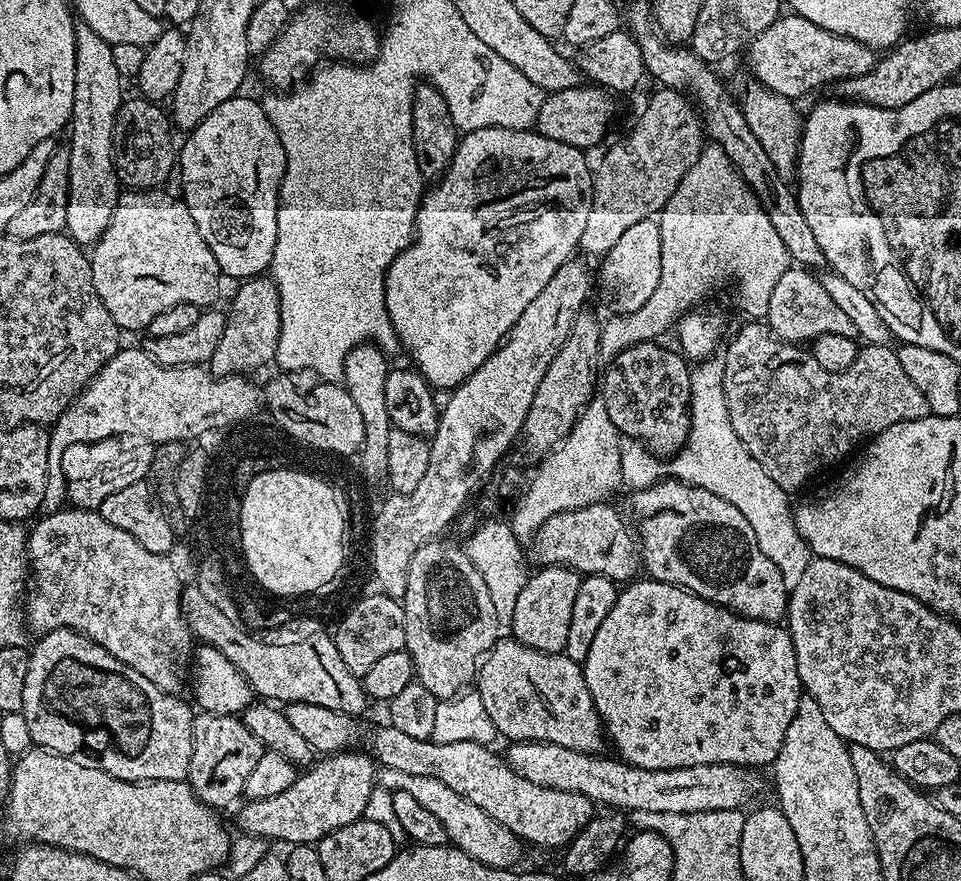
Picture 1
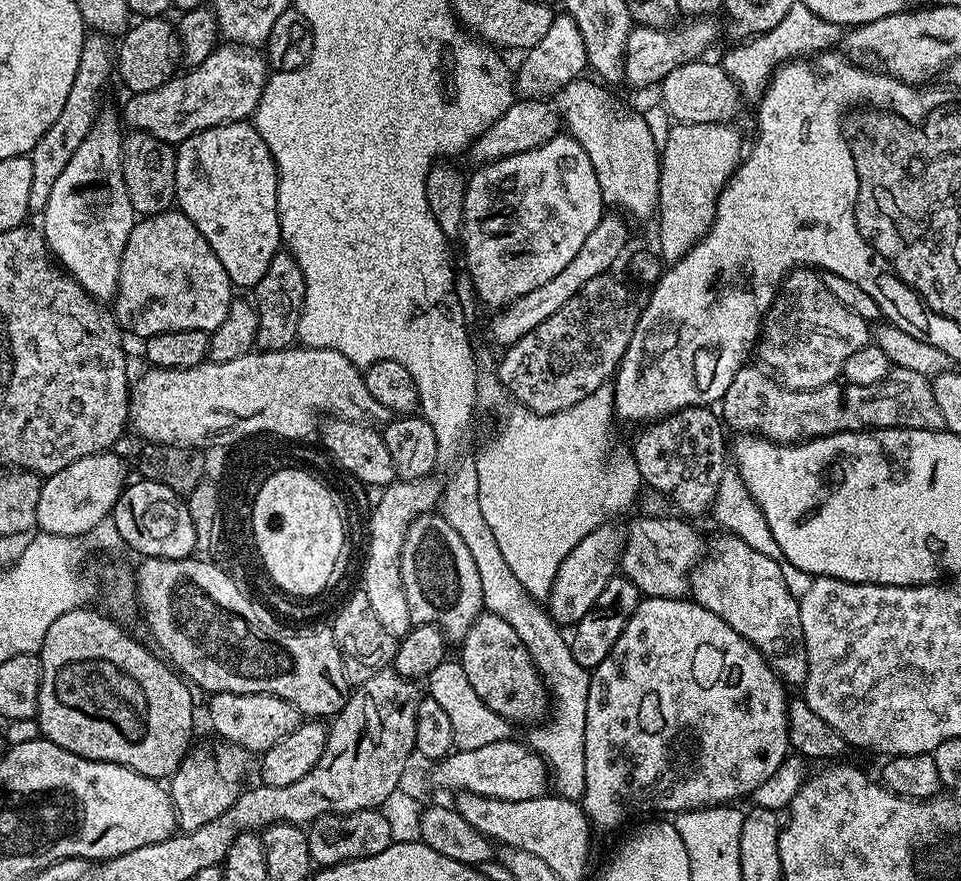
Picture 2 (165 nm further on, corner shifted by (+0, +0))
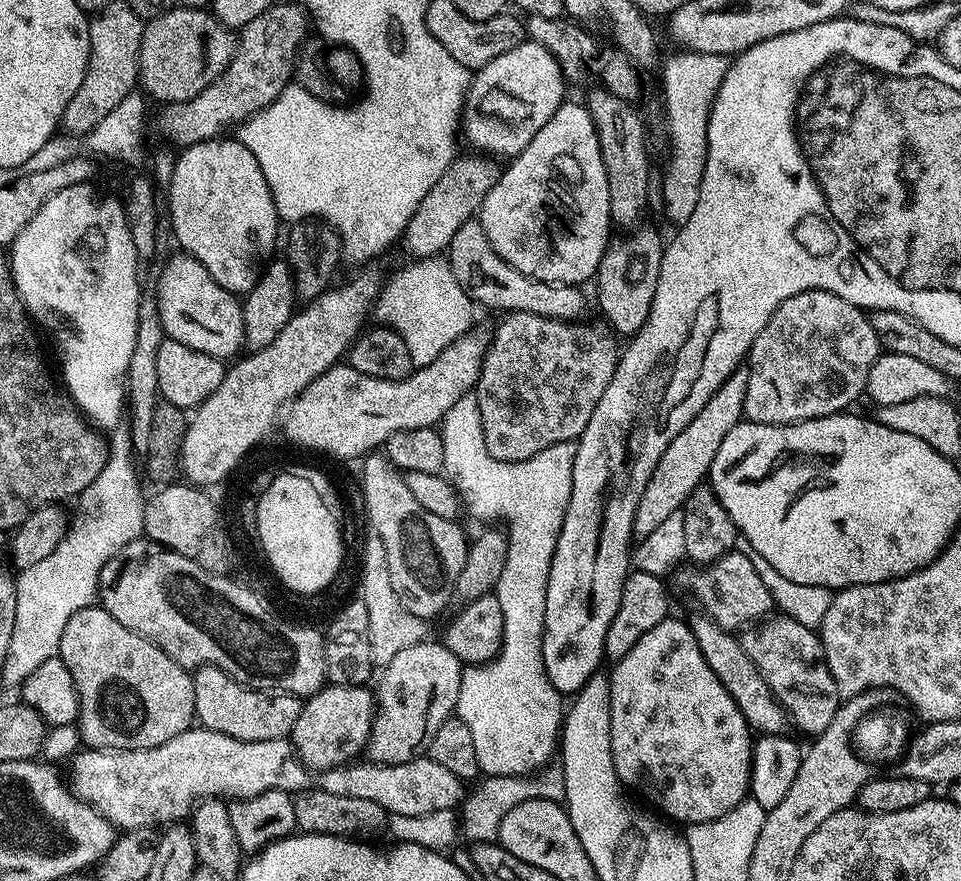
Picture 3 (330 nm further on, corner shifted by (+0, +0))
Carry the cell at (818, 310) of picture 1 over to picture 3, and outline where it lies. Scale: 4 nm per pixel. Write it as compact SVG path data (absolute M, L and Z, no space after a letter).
M818 288L794 294L783 300L774 314L770 314L770 322L766 322L762 334L758 334L748 352L748 385L743 419L754 424L795 424L843 413L847 404L862 396L868 370L881 352L880 339L878 334L874 334L874 326L870 326L865 309L856 308L838 298L838 294Z

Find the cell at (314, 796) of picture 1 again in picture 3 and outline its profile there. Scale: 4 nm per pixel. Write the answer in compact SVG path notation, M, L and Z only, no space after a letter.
M443 642L415 644L383 665L380 685L374 688L374 715L366 743L367 759L380 765L417 759L419 752L416 751L425 747L434 726L455 709L461 671L462 661Z

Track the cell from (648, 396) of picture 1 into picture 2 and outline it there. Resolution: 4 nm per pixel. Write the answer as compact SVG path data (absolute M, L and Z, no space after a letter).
M711 407L684 408L661 420L653 420L641 427L636 436L636 445L630 455L640 471L641 481L656 492L672 499L677 513L685 517L700 516L711 509L716 501L720 479L726 475L725 425L721 417L712 413Z

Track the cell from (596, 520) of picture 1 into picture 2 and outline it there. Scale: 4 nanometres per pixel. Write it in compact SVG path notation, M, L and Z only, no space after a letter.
M671 515L640 516L626 528L619 571L630 582L634 582L634 586L638 586L645 597L661 596L675 600L687 597L692 569L700 563L706 552L706 540L704 544L703 538L688 525L691 523L679 515Z

